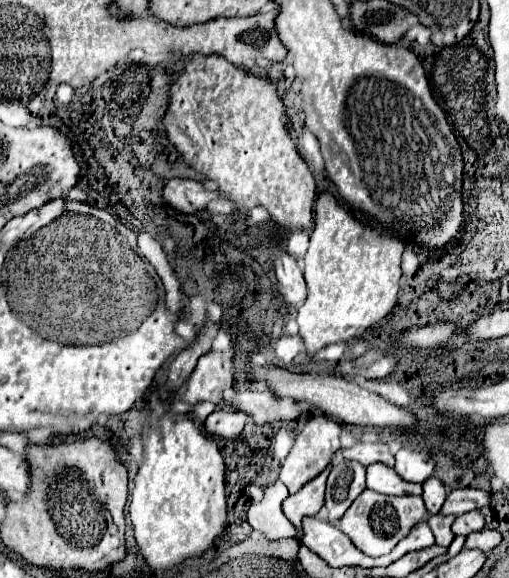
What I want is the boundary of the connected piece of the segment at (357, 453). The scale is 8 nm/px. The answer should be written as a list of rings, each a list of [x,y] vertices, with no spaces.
[[[357,441],[353,447],[343,449],[345,459],[355,459],[363,463],[365,467],[371,463],[385,463],[385,465],[395,465],[395,457],[391,455],[387,443],[383,441]]]

